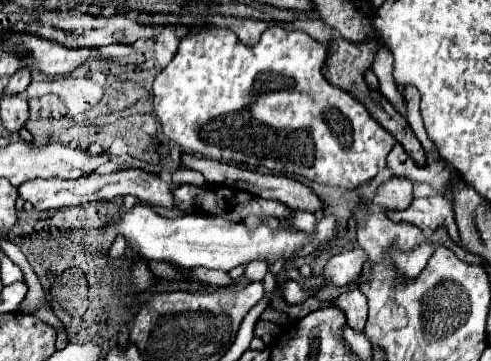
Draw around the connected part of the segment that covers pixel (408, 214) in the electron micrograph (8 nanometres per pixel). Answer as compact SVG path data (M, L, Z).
M431 196L431 198L417 198L413 206L403 212L389 212L389 218L397 218L403 222L413 222L421 230L435 230L445 222L451 226L455 222L453 216L453 200L449 196Z

